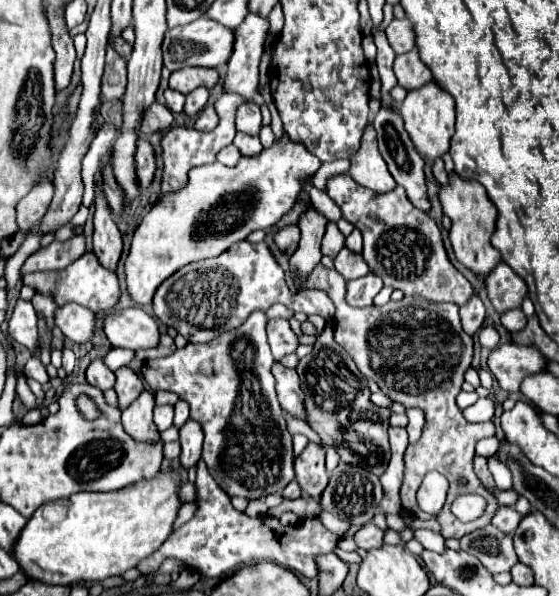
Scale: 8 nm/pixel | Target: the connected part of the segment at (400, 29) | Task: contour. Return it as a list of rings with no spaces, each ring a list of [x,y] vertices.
[[[393,19],[391,25],[385,29],[385,33],[387,33],[389,45],[397,55],[407,53],[415,47],[415,33],[409,19]]]

